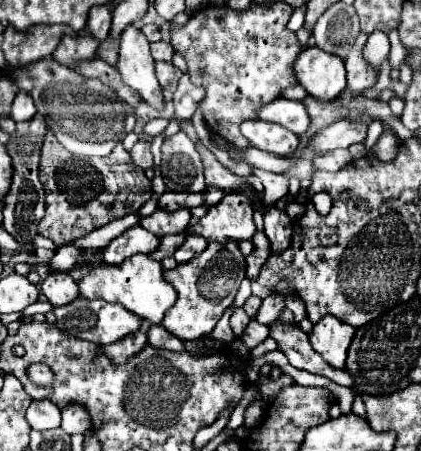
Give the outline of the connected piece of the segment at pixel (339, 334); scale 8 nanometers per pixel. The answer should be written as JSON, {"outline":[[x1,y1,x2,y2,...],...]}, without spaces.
{"outline":[[325,316,319,320,309,334,309,342,315,352,319,352,333,368,345,368,347,348,353,340,355,328,337,320,335,316]]}

